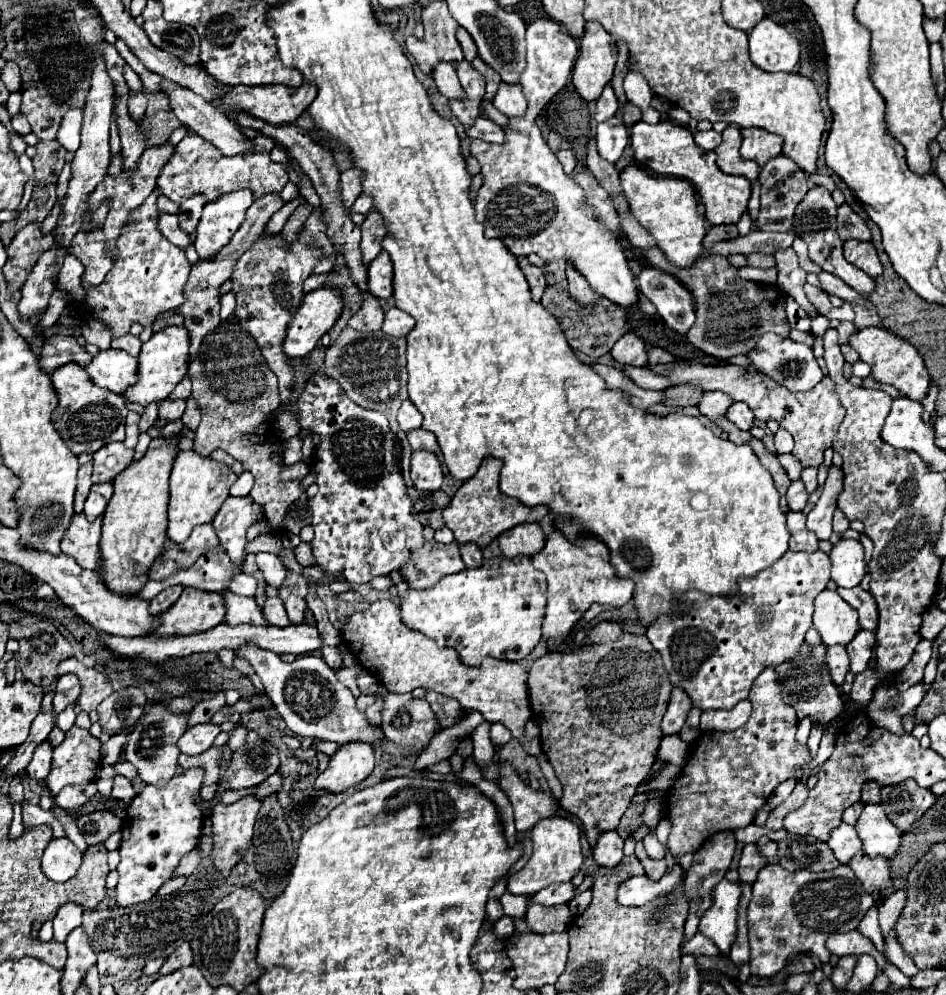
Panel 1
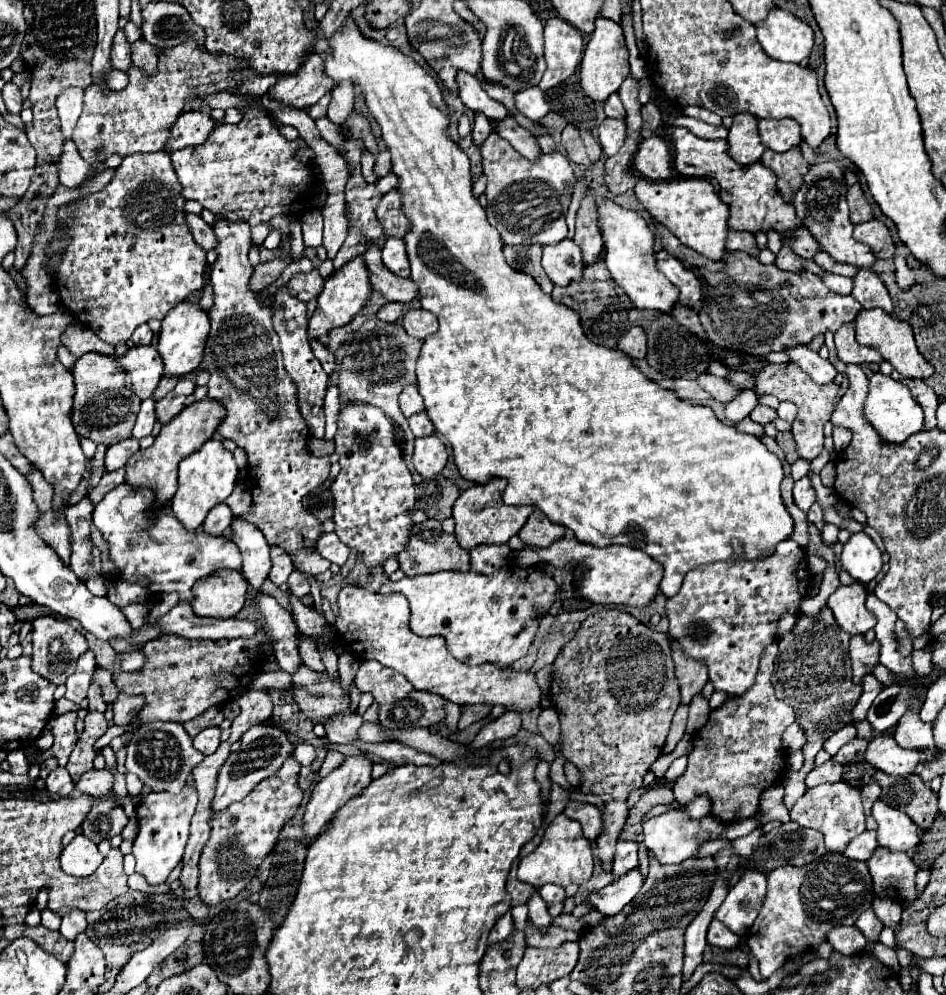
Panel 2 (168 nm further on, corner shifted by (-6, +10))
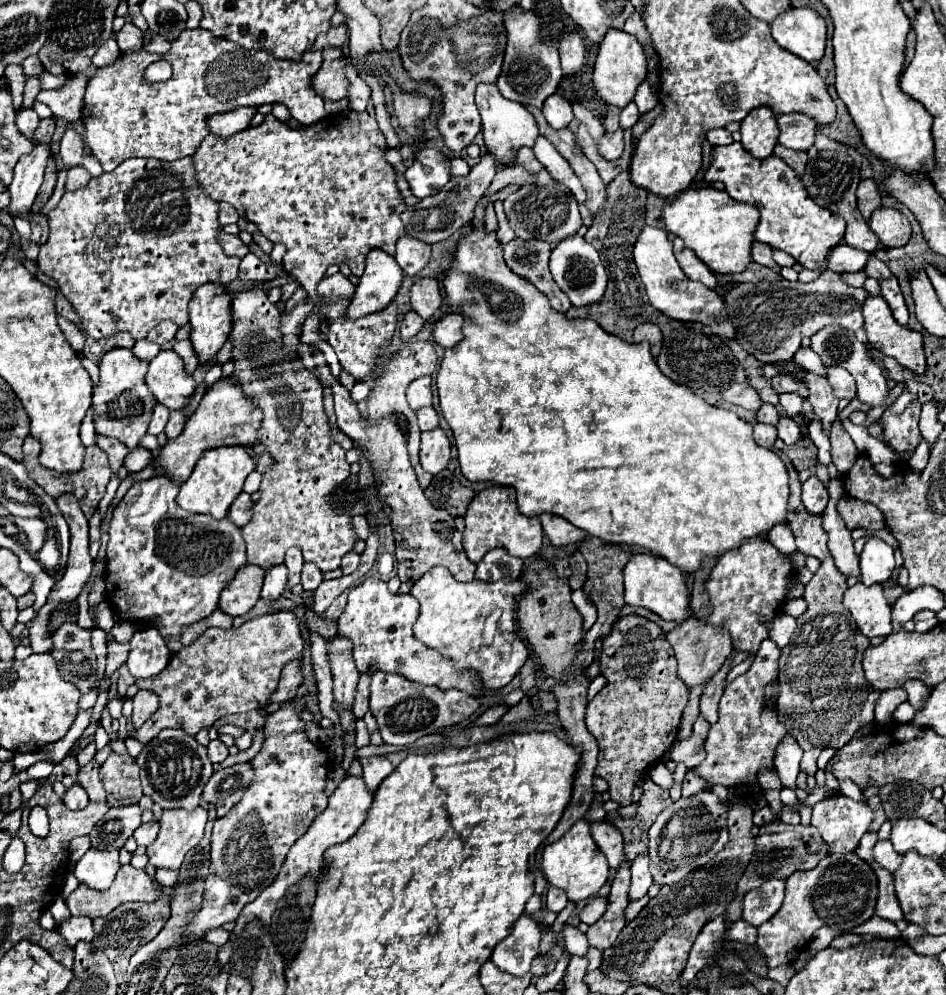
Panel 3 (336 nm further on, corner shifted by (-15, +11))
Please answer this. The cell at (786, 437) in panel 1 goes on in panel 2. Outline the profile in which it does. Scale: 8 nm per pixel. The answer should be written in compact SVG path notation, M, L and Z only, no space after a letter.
M780 402L780 408L778 408L776 412L778 412L778 416L780 416L782 420L786 420L788 424L792 424L794 418L796 418L796 406L794 406L792 402Z

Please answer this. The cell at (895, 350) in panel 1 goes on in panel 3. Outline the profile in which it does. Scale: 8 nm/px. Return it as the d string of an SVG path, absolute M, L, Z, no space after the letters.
M869 295L867 301L863 303L863 317L865 317L865 323L863 323L863 329L867 333L867 341L869 341L869 347L897 359L899 365L911 369L913 373L917 375L923 375L925 373L925 353L923 353L923 341L921 341L921 333L917 331L911 331L903 325L899 325L893 315L891 315L891 309L887 305L887 301L883 301L881 295L873 297Z

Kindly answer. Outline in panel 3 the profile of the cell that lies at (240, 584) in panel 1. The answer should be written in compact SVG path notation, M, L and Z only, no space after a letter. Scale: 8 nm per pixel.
M157 475L153 479L147 479L147 481L139 481L135 483L127 495L119 501L119 505L115 507L115 513L113 513L113 519L111 519L111 529L109 529L109 545L107 545L107 577L105 577L105 583L107 583L107 601L115 607L117 615L121 621L129 621L133 625L137 623L149 623L151 627L159 629L159 633L163 635L165 641L179 641L181 639L181 633L185 627L209 617L217 605L219 605L219 595L221 591L229 585L229 581L235 577L237 569L241 565L247 563L247 557L245 557L245 549L243 549L243 535L241 535L241 529L229 521L227 517L217 521L213 517L205 517L205 515L197 515L197 513L189 513L189 511L183 511L177 503L175 503L175 497L179 493L179 487L165 475Z

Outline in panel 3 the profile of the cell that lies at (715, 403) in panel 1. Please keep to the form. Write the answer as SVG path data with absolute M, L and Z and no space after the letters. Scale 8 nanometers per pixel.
M763 403L763 405L761 405L761 409L757 411L757 419L759 419L761 423L777 425L777 421L779 421L779 413L777 413L777 409L775 409L773 405L769 405L769 403Z

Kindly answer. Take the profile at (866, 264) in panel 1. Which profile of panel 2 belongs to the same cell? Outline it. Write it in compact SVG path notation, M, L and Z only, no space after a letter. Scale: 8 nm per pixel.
M878 220L858 224L854 228L854 240L870 246L870 250L874 252L876 258L892 258L894 256L892 236L890 236L888 228Z

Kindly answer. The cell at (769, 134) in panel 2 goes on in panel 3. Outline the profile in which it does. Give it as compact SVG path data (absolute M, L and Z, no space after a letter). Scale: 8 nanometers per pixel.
M789 113L789 115L777 115L779 125L779 143L789 149L809 151L809 147L815 143L817 123L805 115L805 113Z

